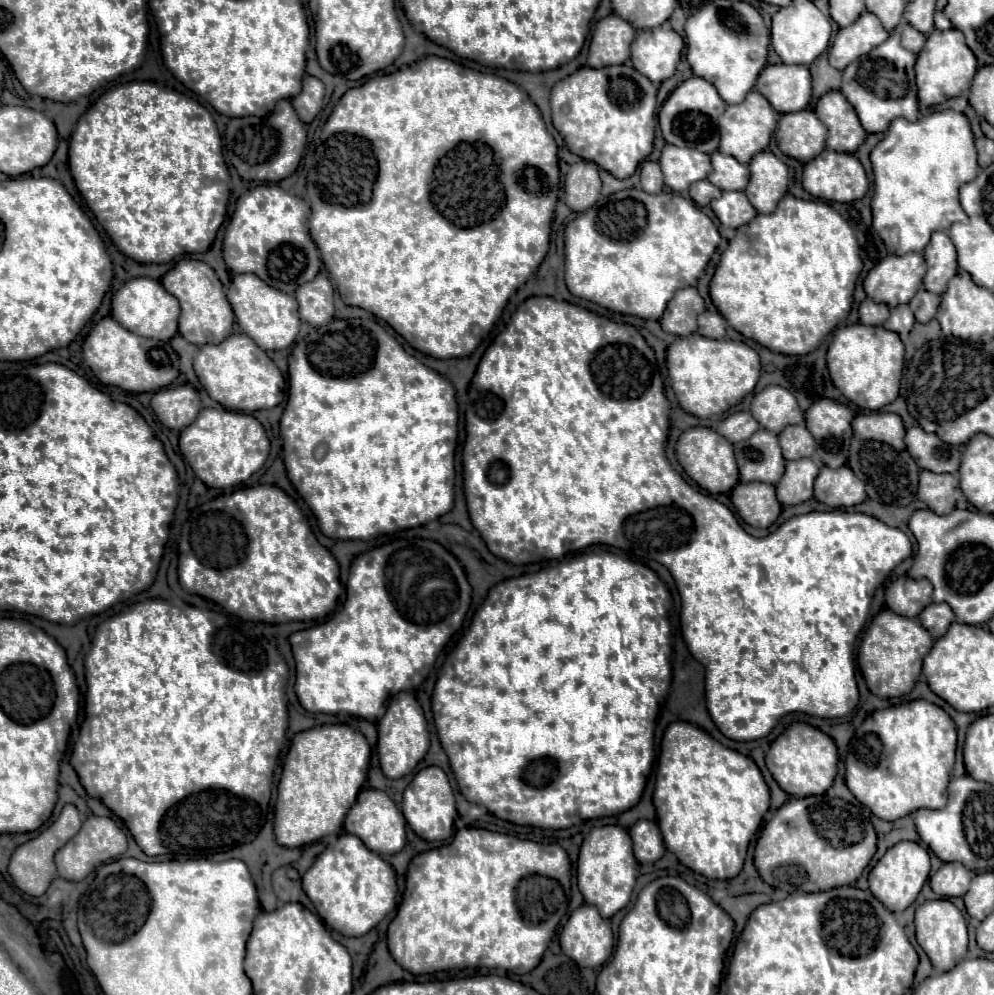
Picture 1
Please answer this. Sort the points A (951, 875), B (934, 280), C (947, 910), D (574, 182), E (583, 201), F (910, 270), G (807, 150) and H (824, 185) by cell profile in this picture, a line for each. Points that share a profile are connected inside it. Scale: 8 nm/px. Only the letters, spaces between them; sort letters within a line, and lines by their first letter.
A
B
C
D E
F
G
H

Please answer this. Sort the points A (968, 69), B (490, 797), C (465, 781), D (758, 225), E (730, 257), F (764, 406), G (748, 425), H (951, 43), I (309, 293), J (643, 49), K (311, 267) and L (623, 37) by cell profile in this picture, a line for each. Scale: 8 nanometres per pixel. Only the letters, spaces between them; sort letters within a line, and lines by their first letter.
A H
B C
D E
F
G
I
J
K
L

